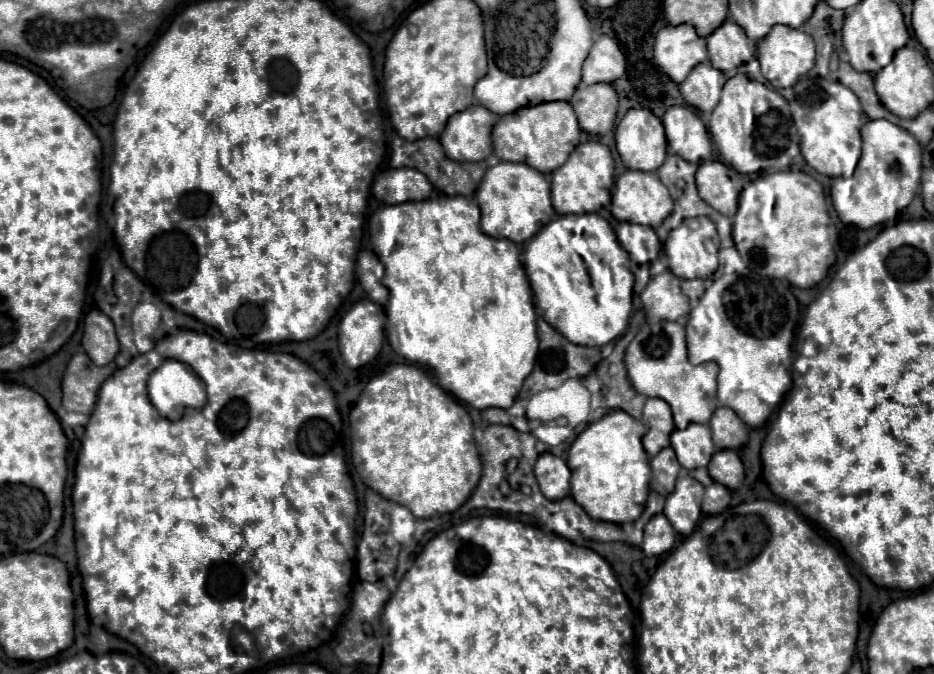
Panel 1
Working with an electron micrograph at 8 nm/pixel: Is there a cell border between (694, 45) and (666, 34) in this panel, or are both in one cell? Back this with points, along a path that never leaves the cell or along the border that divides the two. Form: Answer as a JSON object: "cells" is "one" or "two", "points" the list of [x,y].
{"cells":"one","points":[[686,51]]}

